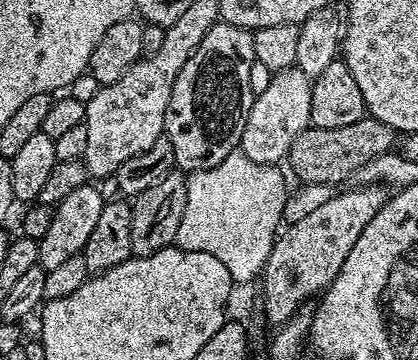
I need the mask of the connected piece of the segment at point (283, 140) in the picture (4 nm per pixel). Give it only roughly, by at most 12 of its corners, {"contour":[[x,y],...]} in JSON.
{"contour":[[300,68],[255,97],[238,151],[286,161],[311,124],[313,81]]}

